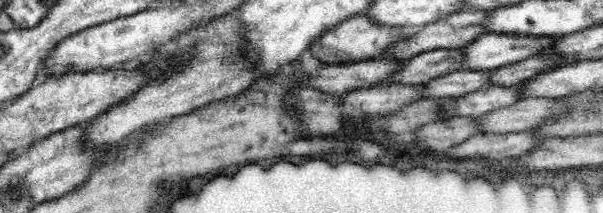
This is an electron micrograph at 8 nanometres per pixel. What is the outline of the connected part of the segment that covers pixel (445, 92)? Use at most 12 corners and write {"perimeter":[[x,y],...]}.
{"perimeter":[[490,71],[443,74],[423,84],[423,98],[459,98],[493,87]]}

